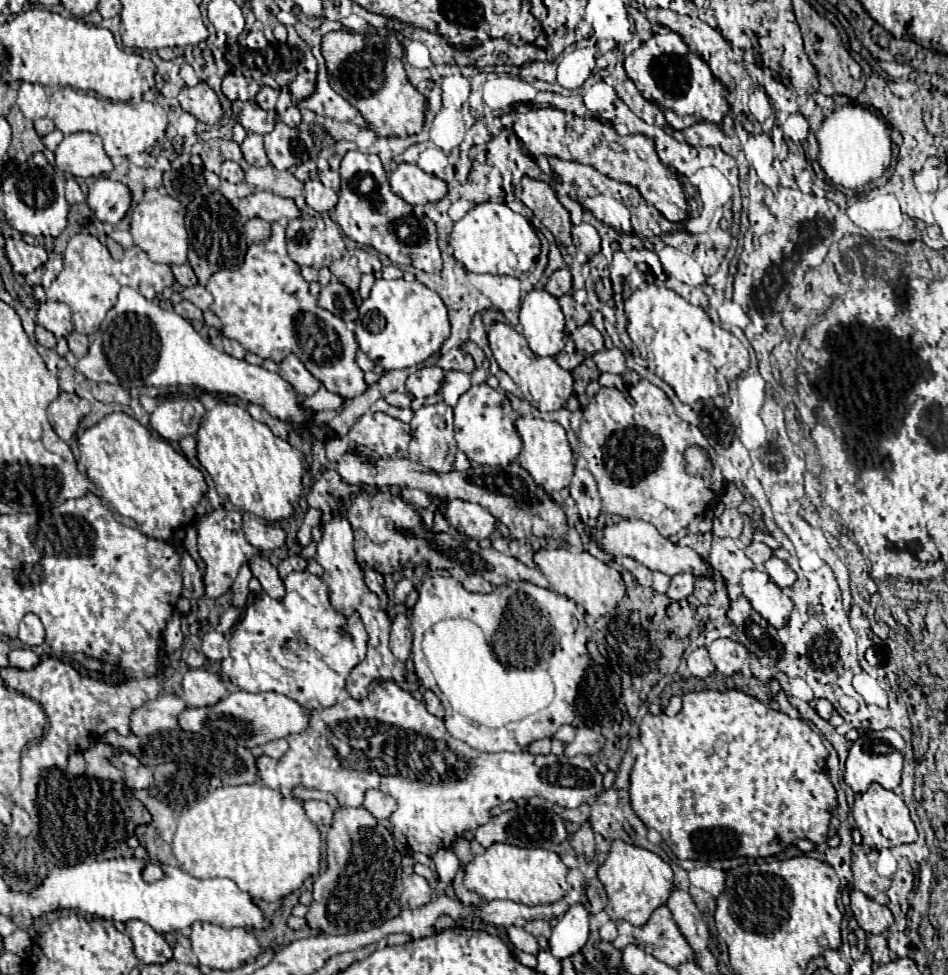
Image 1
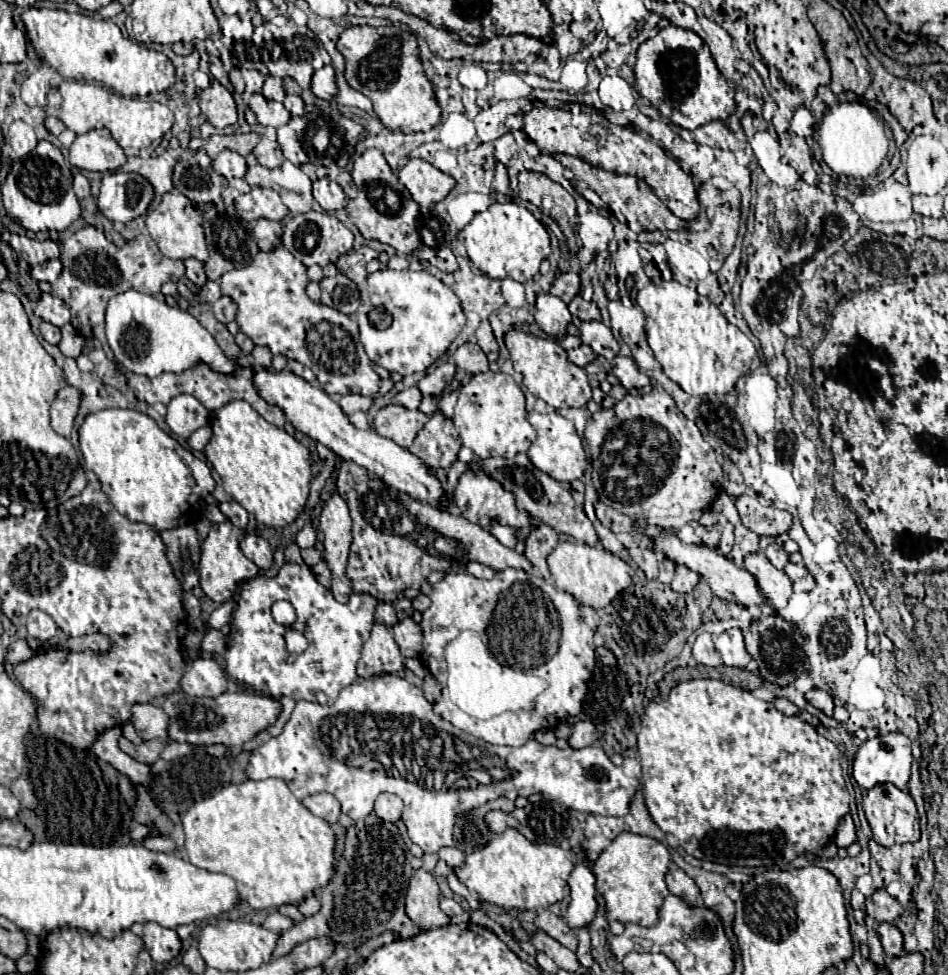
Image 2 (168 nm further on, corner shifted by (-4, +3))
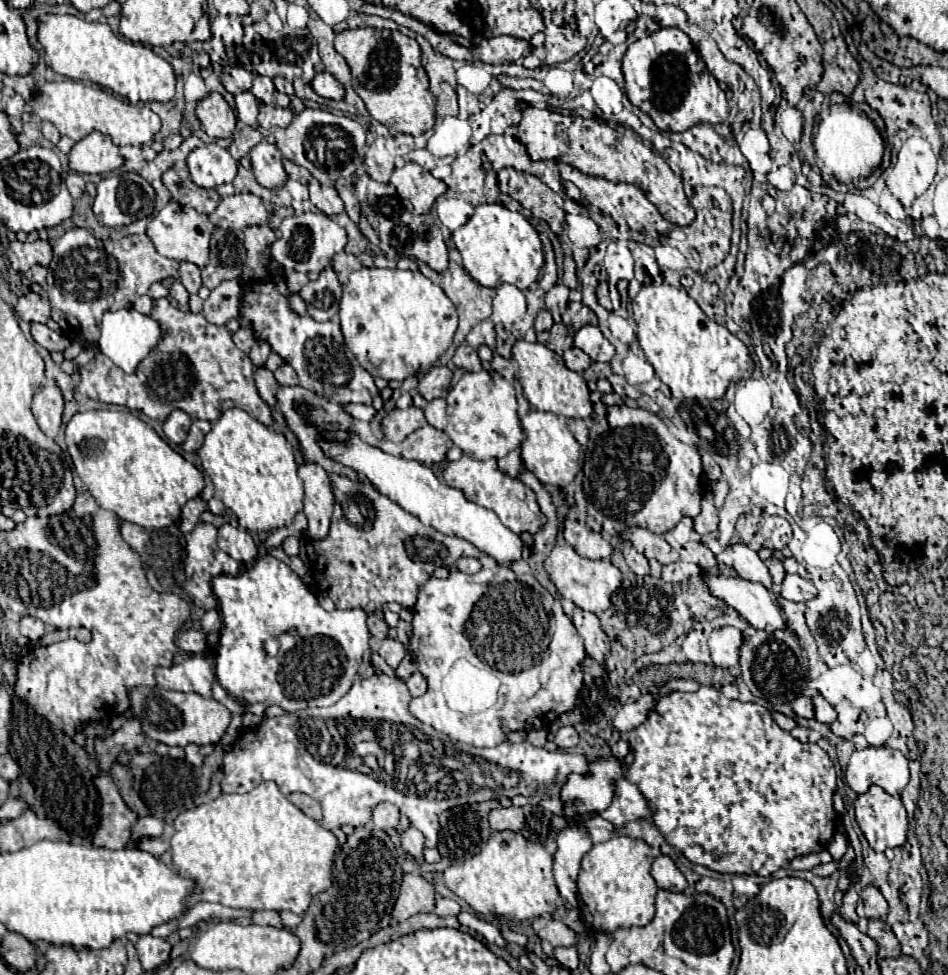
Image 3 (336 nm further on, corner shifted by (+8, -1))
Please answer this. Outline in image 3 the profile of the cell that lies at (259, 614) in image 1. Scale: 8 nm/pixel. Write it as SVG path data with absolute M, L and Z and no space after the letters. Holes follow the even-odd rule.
M273 556L259 558L251 568L243 570L237 576L217 576L213 578L213 592L219 600L219 614L223 616L221 638L219 638L215 658L215 676L237 700L245 700L249 704L277 704L285 712L297 712L303 708L315 706L331 706L335 704L349 688L351 682L363 662L365 652L369 650L369 630L367 630L367 614L361 608L327 612L319 606L315 594L303 584L303 580L281 560ZM297 628L299 636L289 636L287 630ZM275 636L279 638L279 654L275 658L267 656L263 650L263 642Z

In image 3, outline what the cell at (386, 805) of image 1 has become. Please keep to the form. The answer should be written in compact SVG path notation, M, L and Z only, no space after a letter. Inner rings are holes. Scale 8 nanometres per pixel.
M381 802L375 806L373 810L373 824L381 830L391 830L395 828L399 822L399 808L395 804L389 804L389 802Z

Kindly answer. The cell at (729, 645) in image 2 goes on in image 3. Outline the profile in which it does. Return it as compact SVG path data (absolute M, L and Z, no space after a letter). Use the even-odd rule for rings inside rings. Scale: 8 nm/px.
M725 626L719 630L713 630L709 636L709 652L719 668L731 668L739 664L739 646L743 642L743 636L737 628Z

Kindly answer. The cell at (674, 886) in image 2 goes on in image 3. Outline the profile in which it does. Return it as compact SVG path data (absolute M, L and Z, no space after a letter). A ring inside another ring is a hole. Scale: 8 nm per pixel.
M659 856L653 866L651 866L651 876L655 878L657 886L663 890L673 890L673 892L683 892L687 888L685 876L677 870L673 860L669 856Z

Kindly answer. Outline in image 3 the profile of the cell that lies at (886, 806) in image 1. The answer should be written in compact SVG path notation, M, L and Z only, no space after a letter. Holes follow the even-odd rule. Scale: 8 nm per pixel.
M871 786L865 794L859 794L855 800L855 816L875 852L905 844L909 829L905 806L883 788Z

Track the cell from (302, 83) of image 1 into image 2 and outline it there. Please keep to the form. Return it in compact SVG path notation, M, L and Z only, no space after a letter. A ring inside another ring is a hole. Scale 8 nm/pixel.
M323 66L321 70L317 70L313 74L311 90L319 98L325 98L325 100L333 100L335 98L335 94L337 94L337 82L335 82L335 70L333 70L333 66Z

